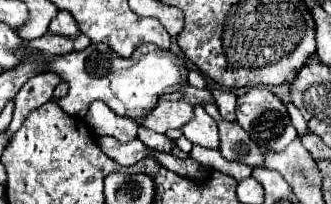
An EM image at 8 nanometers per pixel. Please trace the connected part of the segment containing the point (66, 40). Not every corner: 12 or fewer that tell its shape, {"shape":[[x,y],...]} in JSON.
{"shape":[[46,33],[28,41],[32,49],[48,55],[82,51],[90,39],[82,33],[78,39]]}

